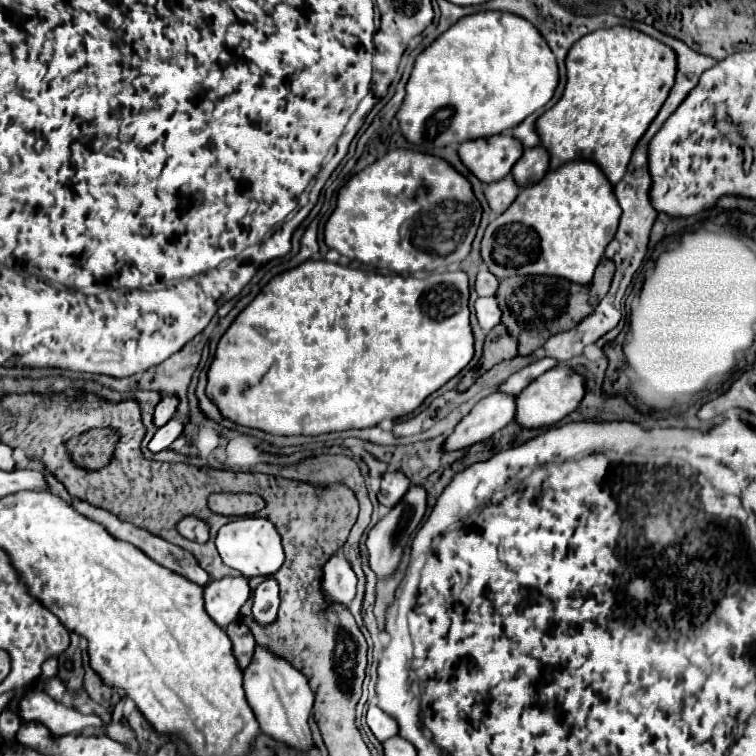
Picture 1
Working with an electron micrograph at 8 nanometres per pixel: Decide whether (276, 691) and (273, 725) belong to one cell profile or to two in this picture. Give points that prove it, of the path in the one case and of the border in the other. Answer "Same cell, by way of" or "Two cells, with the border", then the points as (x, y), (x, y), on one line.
Same cell, by way of (276, 708)

